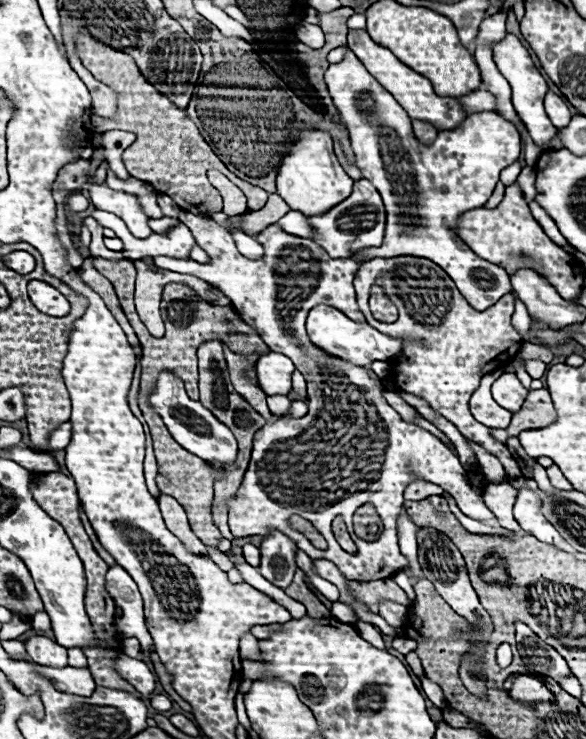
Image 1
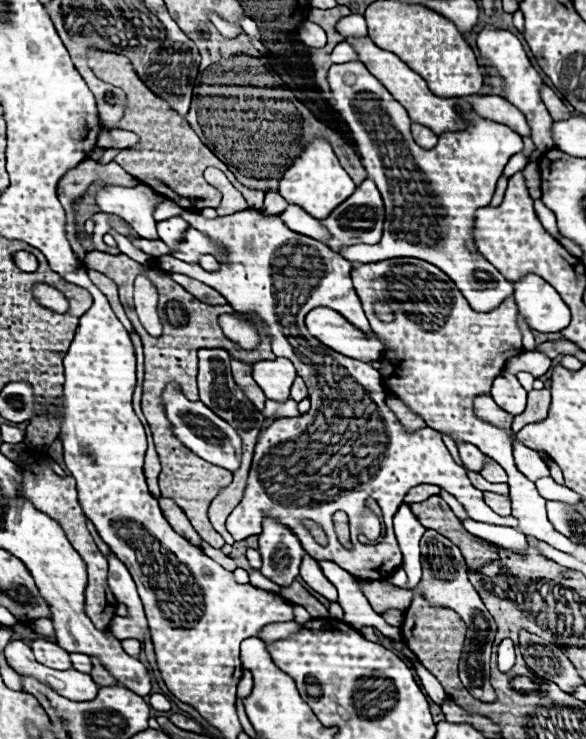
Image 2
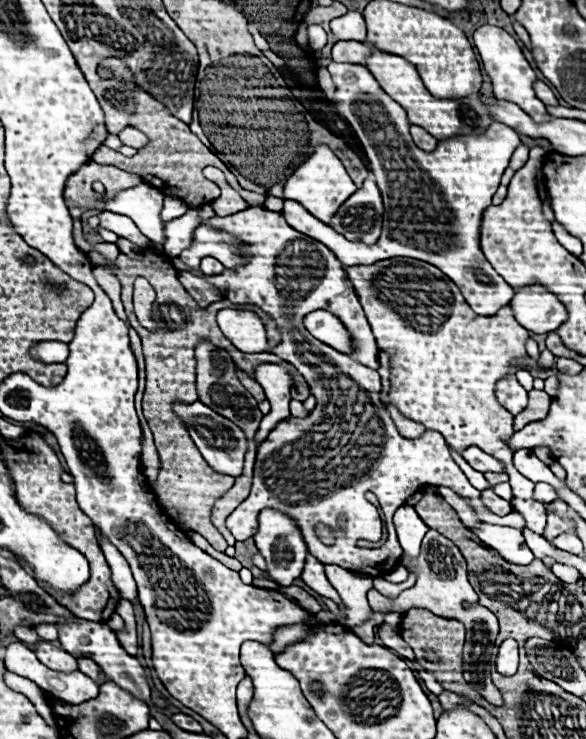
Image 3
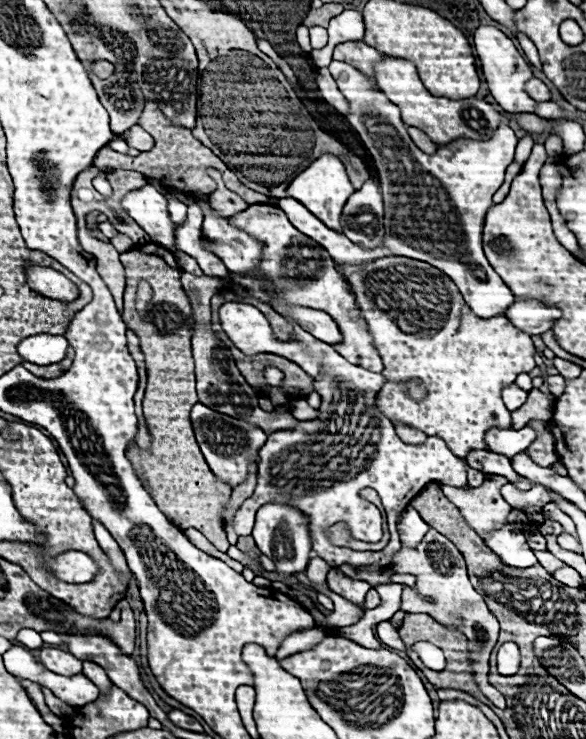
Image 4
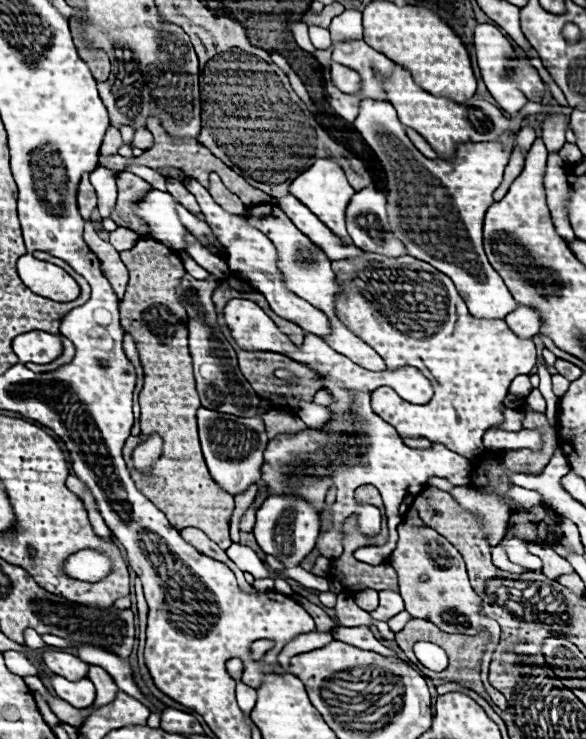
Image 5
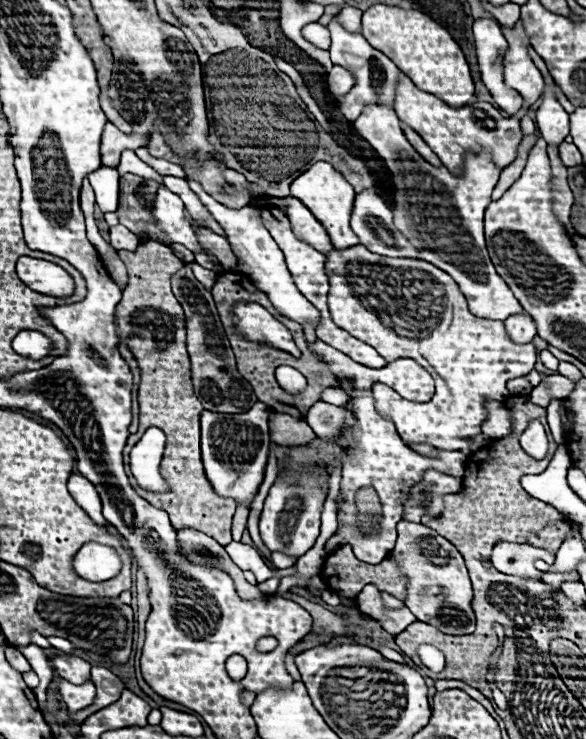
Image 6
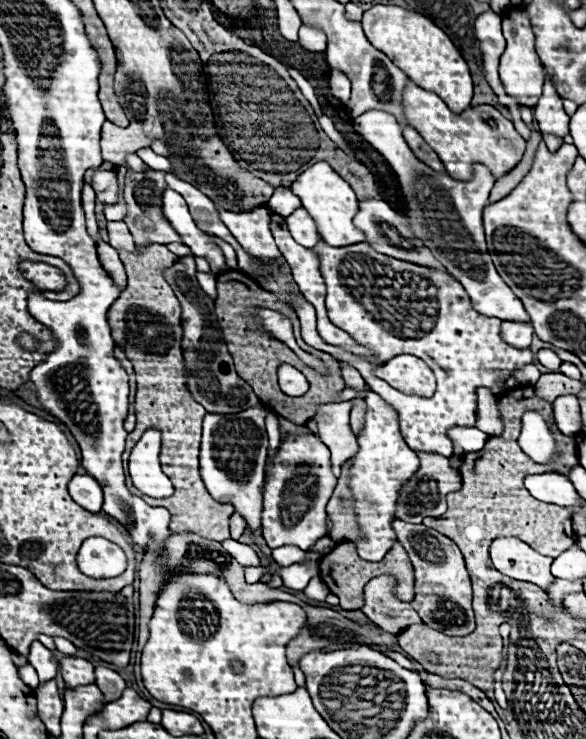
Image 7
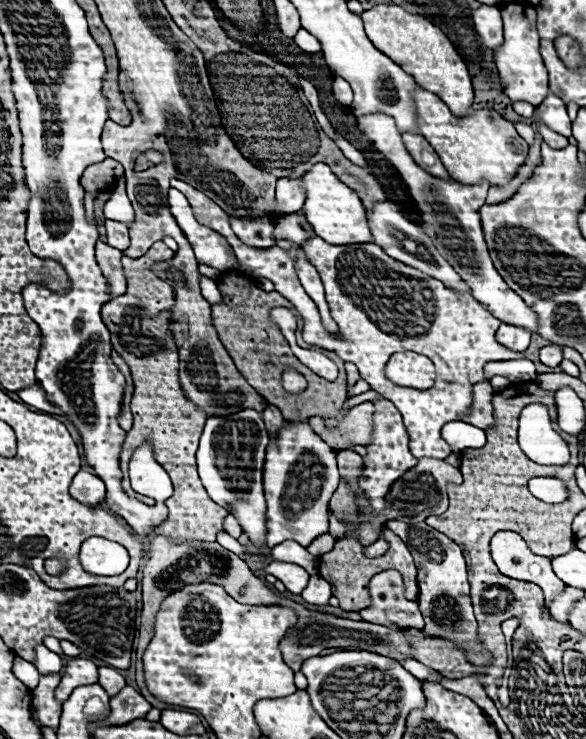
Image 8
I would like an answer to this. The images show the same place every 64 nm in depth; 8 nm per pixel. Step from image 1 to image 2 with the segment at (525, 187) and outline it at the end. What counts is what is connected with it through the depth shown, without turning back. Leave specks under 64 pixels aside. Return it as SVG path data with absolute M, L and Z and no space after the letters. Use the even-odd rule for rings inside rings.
M530 162L526 168L524 168L524 182L526 182L526 188L530 192L530 198L540 198L540 172L538 172L538 164Z

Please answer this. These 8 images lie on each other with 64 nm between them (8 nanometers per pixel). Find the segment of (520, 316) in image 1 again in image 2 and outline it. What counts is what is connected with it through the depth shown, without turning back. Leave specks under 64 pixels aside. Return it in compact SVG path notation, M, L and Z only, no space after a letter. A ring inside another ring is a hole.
M519 314L516 317L516 324L522 333L523 348L533 351L536 347L534 336L525 319Z

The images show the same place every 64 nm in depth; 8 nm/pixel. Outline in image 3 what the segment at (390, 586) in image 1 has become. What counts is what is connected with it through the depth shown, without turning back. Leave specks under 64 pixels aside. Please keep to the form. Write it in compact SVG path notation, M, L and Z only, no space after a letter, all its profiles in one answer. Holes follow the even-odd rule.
M428 530L422 540L422 552L416 560L418 580L412 588L400 592L396 598L387 598L374 587L367 593L367 599L372 610L396 610L406 612L410 608L426 608L438 616L460 620L466 626L466 644L472 644L472 654L478 656L480 650L484 656L490 654L494 640L498 636L498 620L496 616L478 602L478 594L468 582L466 574L466 560L462 558L460 550L436 530Z

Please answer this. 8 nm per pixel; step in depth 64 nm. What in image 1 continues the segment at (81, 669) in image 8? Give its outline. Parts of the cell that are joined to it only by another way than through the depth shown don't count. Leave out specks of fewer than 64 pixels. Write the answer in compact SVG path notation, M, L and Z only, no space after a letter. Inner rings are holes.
M32 636L24 642L28 656L42 666L66 666L68 656L66 648L58 646L58 642L46 638L46 636Z

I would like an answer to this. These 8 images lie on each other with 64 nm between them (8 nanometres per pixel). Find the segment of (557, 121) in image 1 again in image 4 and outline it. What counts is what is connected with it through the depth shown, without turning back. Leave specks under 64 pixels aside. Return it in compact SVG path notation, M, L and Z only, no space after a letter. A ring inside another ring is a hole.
M532 78L530 82L526 82L526 90L528 90L528 94L530 94L534 100L538 100L538 102L548 102L548 100L552 98L548 86L546 86L542 80L538 80L538 78Z

